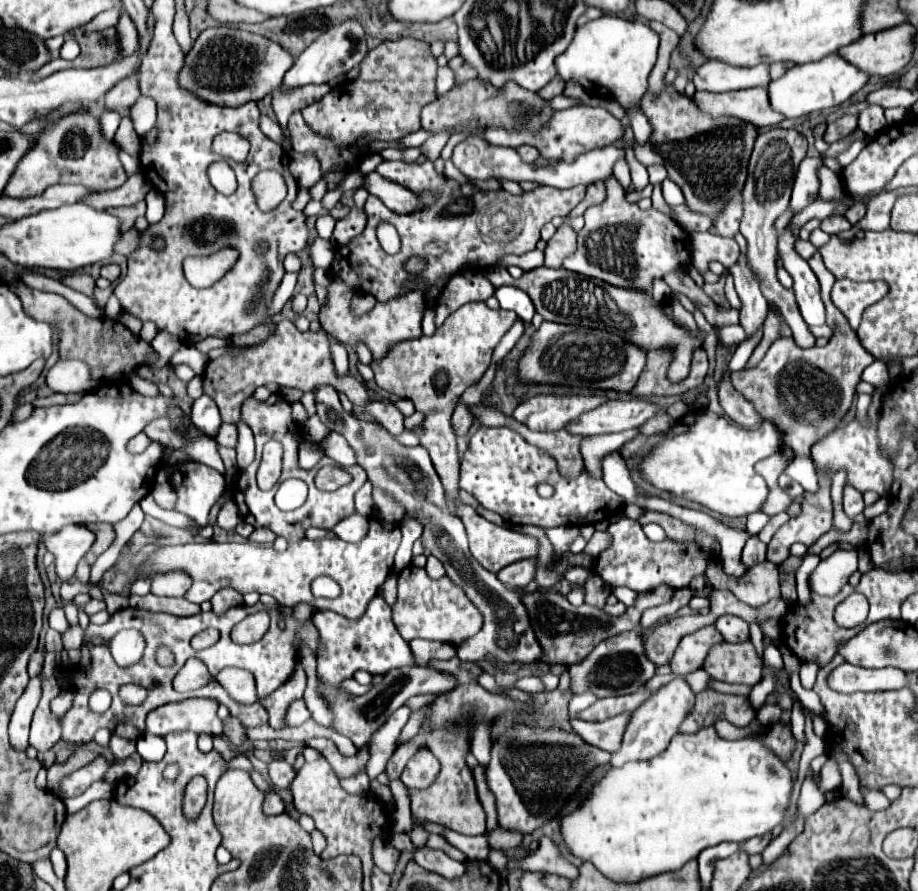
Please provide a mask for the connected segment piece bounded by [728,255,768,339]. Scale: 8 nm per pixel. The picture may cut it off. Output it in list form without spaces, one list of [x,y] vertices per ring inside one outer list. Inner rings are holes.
[[[740,255],[738,263],[732,265],[728,271],[734,275],[736,291],[738,291],[738,297],[742,301],[740,325],[744,327],[746,337],[750,339],[764,325],[766,311],[768,311],[768,301],[762,297],[760,285],[756,281],[754,273],[746,265],[746,255]]]

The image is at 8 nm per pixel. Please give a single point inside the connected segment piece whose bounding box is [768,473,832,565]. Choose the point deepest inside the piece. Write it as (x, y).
(815, 519)

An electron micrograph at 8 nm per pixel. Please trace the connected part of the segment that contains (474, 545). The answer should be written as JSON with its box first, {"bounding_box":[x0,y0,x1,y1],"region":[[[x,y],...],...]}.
{"bounding_box":[456,503,538,573],"region":[[[456,503],[456,515],[460,517],[460,521],[466,527],[468,541],[470,541],[470,553],[474,555],[474,559],[482,567],[486,567],[492,573],[498,573],[502,567],[514,563],[514,561],[528,559],[528,557],[536,557],[536,553],[538,553],[538,541],[534,537],[528,537],[528,535],[518,533],[514,529],[508,529],[508,527],[498,527],[498,525],[486,521],[484,517],[480,517],[474,511],[474,507],[470,507],[470,505]]]}

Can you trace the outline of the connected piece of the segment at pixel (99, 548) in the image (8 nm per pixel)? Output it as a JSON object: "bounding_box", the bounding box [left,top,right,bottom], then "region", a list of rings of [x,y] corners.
{"bounding_box":[86,523,114,565],"region":[[[106,523],[86,525],[86,527],[90,527],[90,529],[96,533],[96,543],[94,543],[92,549],[86,553],[86,561],[88,561],[88,565],[92,565],[92,563],[98,559],[98,555],[104,553],[106,547],[110,547],[110,543],[112,543],[112,539],[114,539],[114,529],[112,529],[110,525],[106,525]]]}

